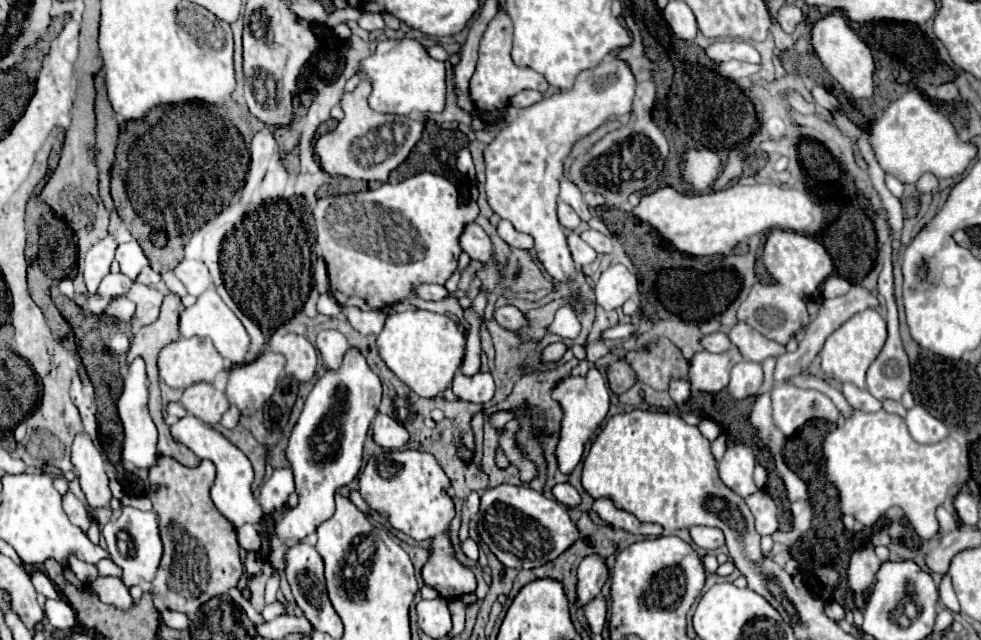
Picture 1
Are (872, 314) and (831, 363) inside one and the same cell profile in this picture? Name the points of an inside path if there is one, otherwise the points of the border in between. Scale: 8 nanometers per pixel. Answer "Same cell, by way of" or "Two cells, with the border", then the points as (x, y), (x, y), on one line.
Same cell, by way of (851, 334)

